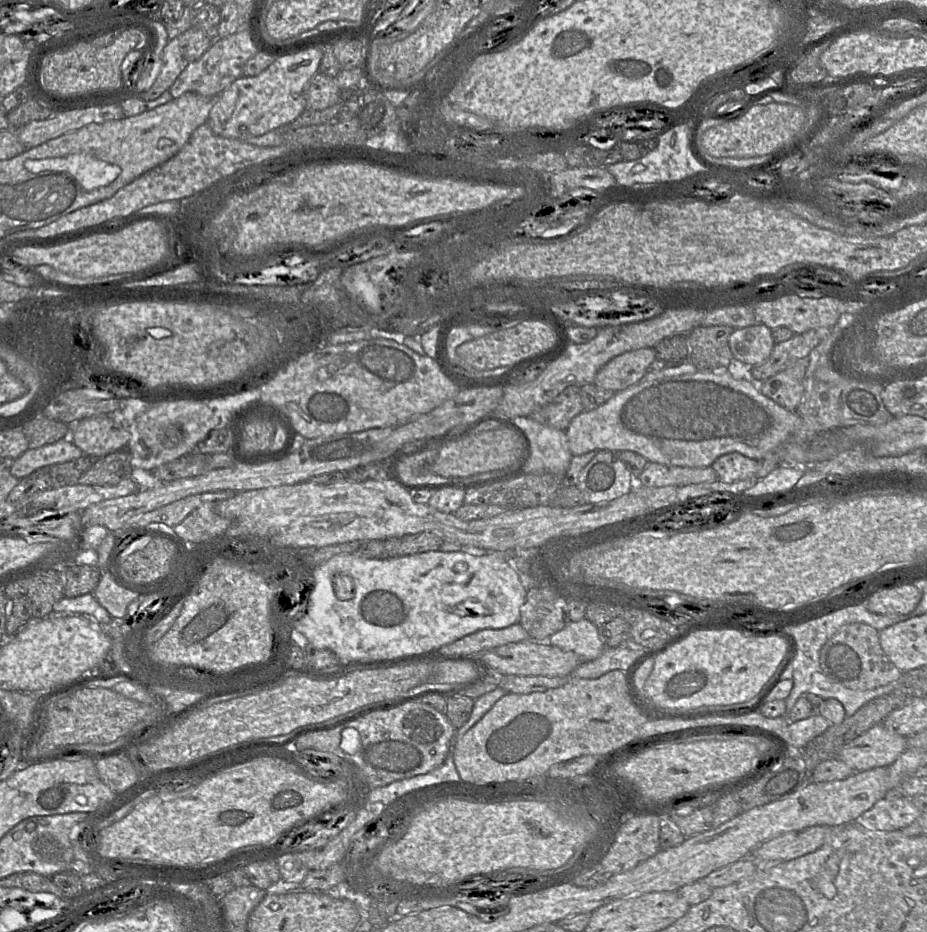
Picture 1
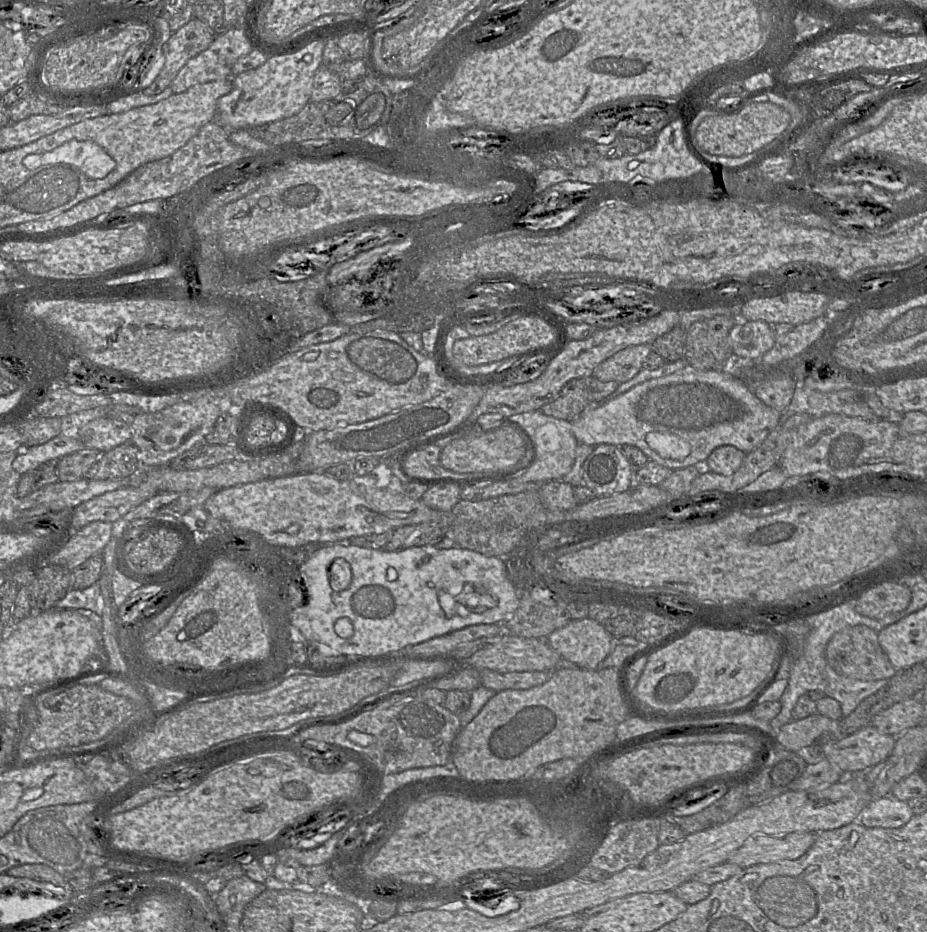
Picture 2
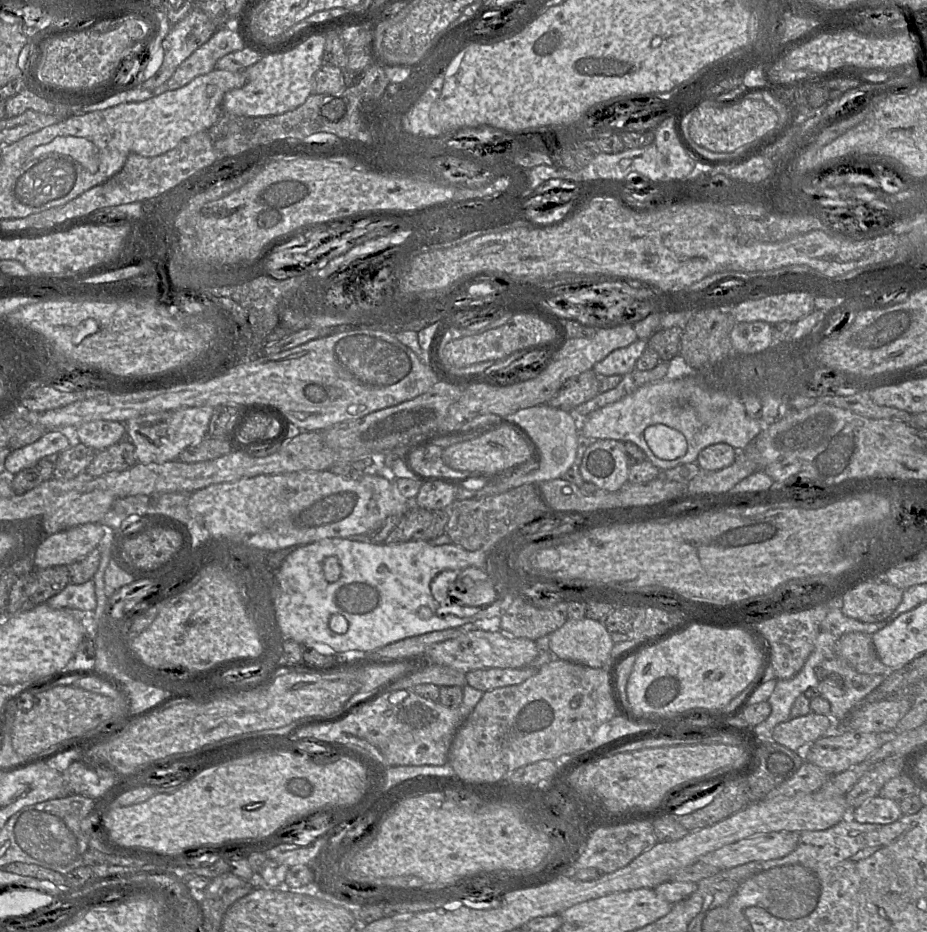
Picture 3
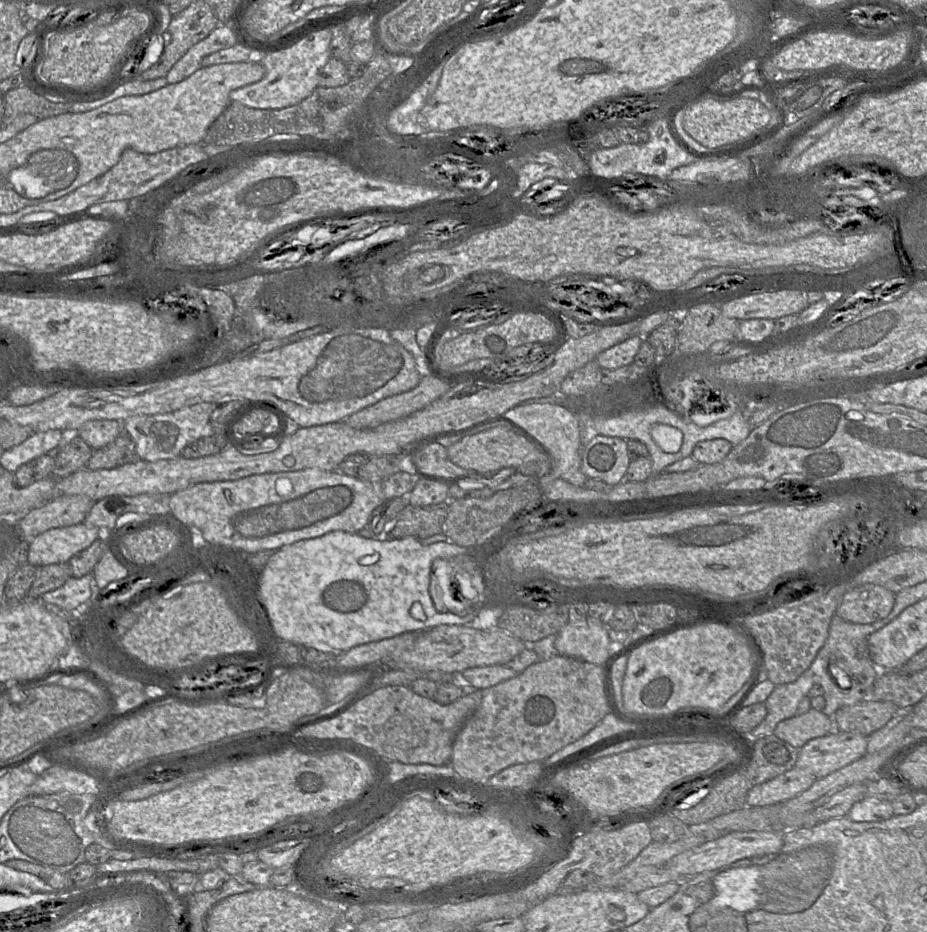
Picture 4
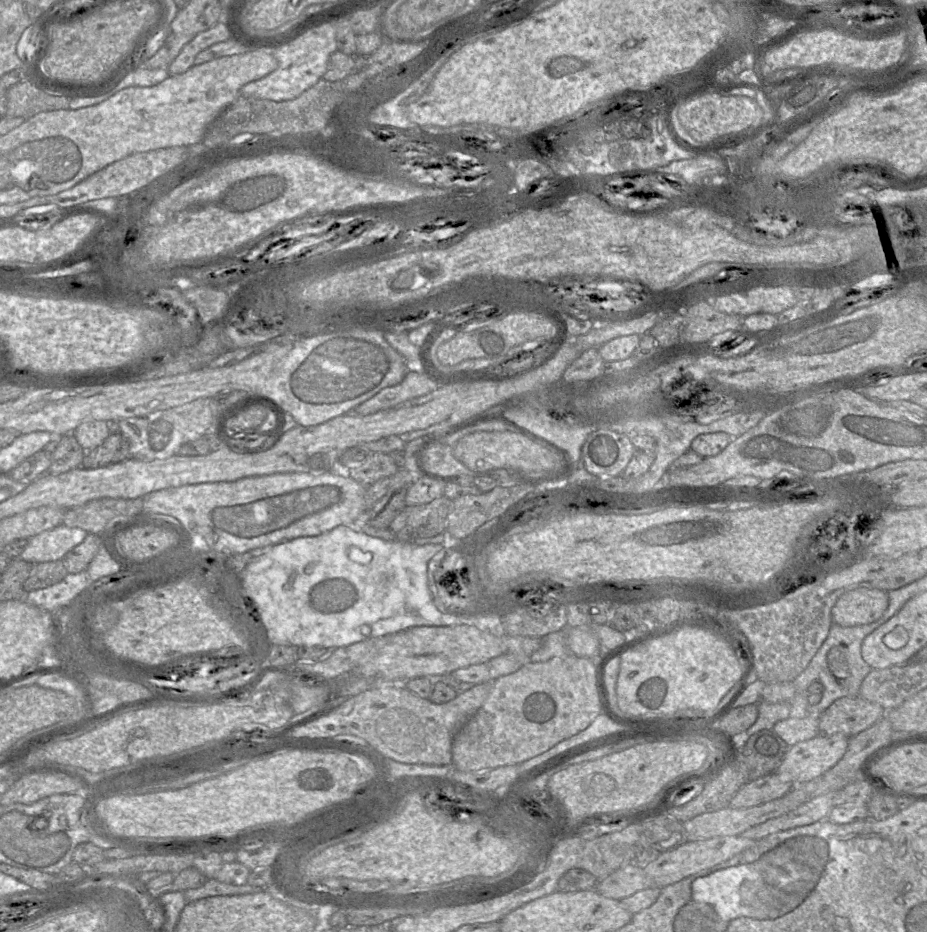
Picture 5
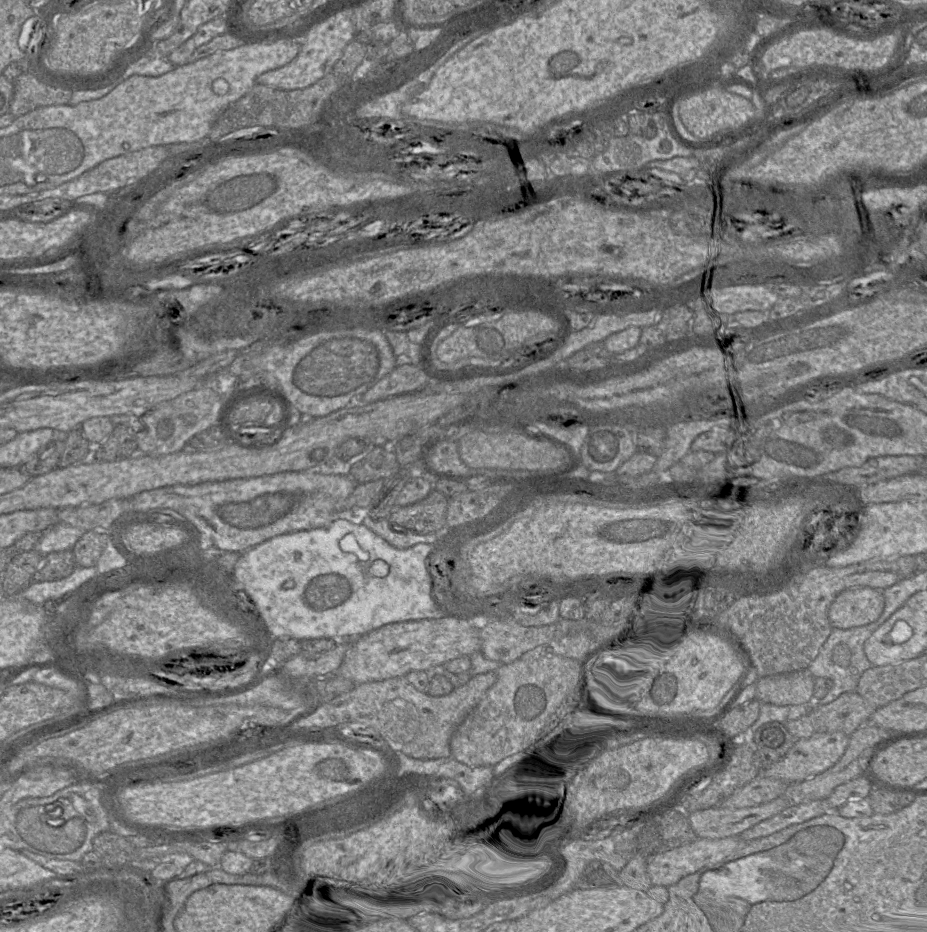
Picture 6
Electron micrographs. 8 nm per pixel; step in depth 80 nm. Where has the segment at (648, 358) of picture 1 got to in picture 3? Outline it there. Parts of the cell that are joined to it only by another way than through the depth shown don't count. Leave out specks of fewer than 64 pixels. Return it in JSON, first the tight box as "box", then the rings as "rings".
{"box":[593,339,647,376],"rings":[[[638,339],[627,347],[611,352],[603,360],[596,363],[593,370],[596,374],[623,376],[635,368],[636,361],[647,347],[647,340]]]}

